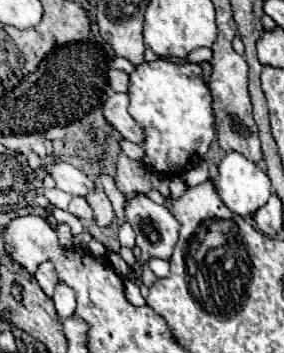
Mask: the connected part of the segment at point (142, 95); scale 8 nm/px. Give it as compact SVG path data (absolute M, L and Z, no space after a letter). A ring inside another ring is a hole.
M153 61L153 63L143 63L139 65L131 75L129 75L129 115L141 125L145 139L139 143L143 149L141 163L151 171L161 177L179 177L183 171L193 167L197 161L201 161L215 137L213 129L213 117L211 117L211 93L207 85L201 79L201 67L195 63L185 63L185 65L173 65L167 61Z

